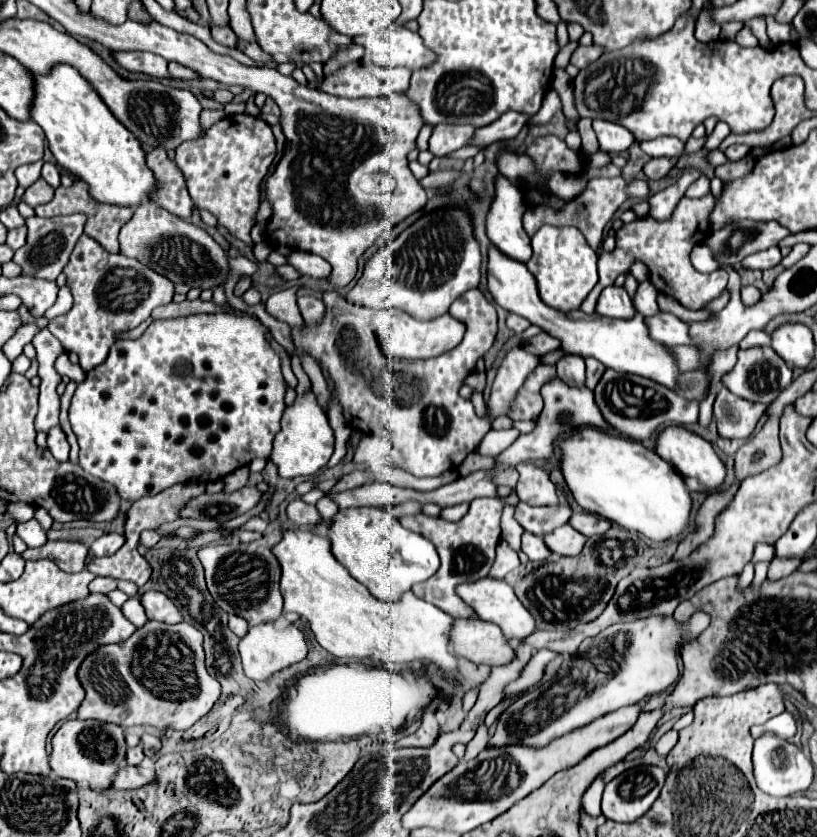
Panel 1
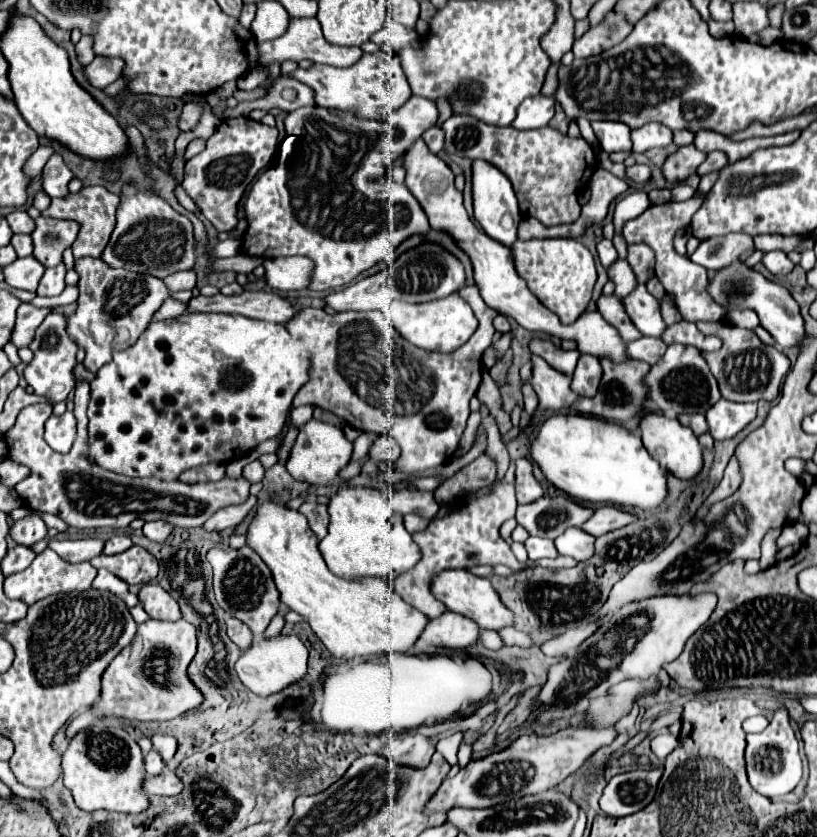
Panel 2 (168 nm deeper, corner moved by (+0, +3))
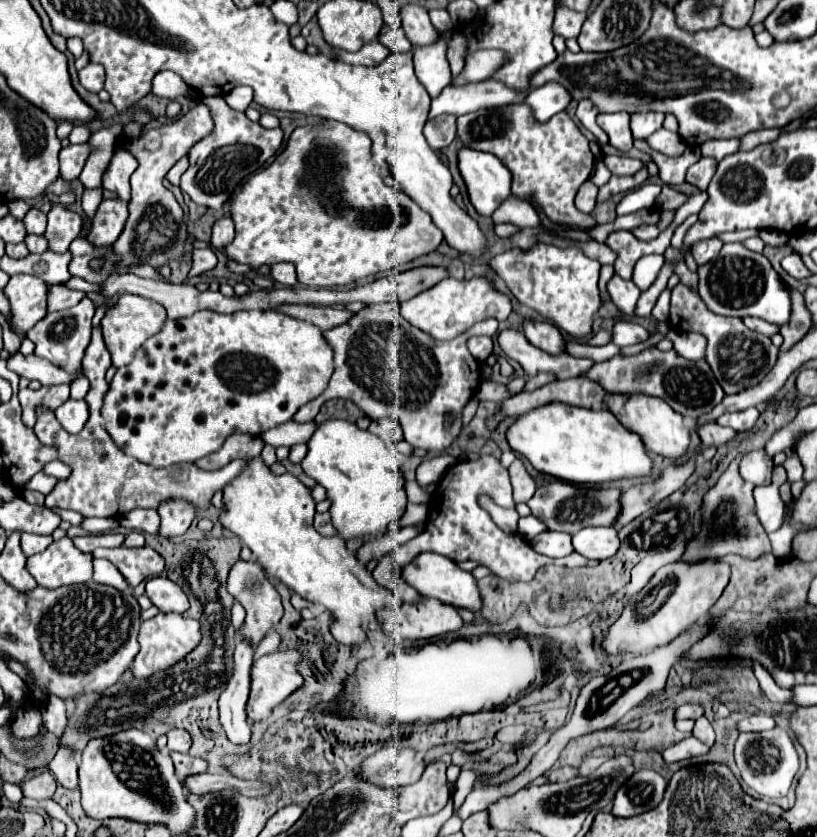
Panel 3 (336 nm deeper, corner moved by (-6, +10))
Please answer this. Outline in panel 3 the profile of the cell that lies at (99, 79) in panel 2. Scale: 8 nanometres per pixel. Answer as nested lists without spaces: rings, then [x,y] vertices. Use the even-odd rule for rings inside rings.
[[[87,64],[83,70],[79,70],[79,82],[91,92],[103,90],[103,80],[105,80],[105,70],[101,64]]]

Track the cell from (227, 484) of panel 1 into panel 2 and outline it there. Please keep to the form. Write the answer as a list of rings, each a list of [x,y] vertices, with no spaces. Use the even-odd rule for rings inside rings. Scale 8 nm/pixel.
[[[253,461],[253,463],[249,463],[249,465],[243,469],[243,477],[249,479],[251,483],[261,481],[261,479],[263,479],[263,473],[265,473],[265,469],[263,469],[263,465],[261,465],[259,461]]]

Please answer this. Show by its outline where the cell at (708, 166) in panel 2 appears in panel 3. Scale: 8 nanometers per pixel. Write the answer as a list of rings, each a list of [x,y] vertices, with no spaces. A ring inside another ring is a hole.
[[[701,158],[699,162],[695,162],[689,170],[687,170],[687,182],[695,184],[699,190],[705,190],[711,182],[711,178],[715,176],[715,168],[717,168],[717,160],[715,158]]]

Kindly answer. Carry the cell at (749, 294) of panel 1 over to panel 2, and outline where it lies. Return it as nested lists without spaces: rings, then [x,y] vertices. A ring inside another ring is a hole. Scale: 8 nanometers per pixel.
[[[731,311],[727,319],[731,325],[743,327],[743,329],[755,329],[759,325],[759,317],[753,311]]]

